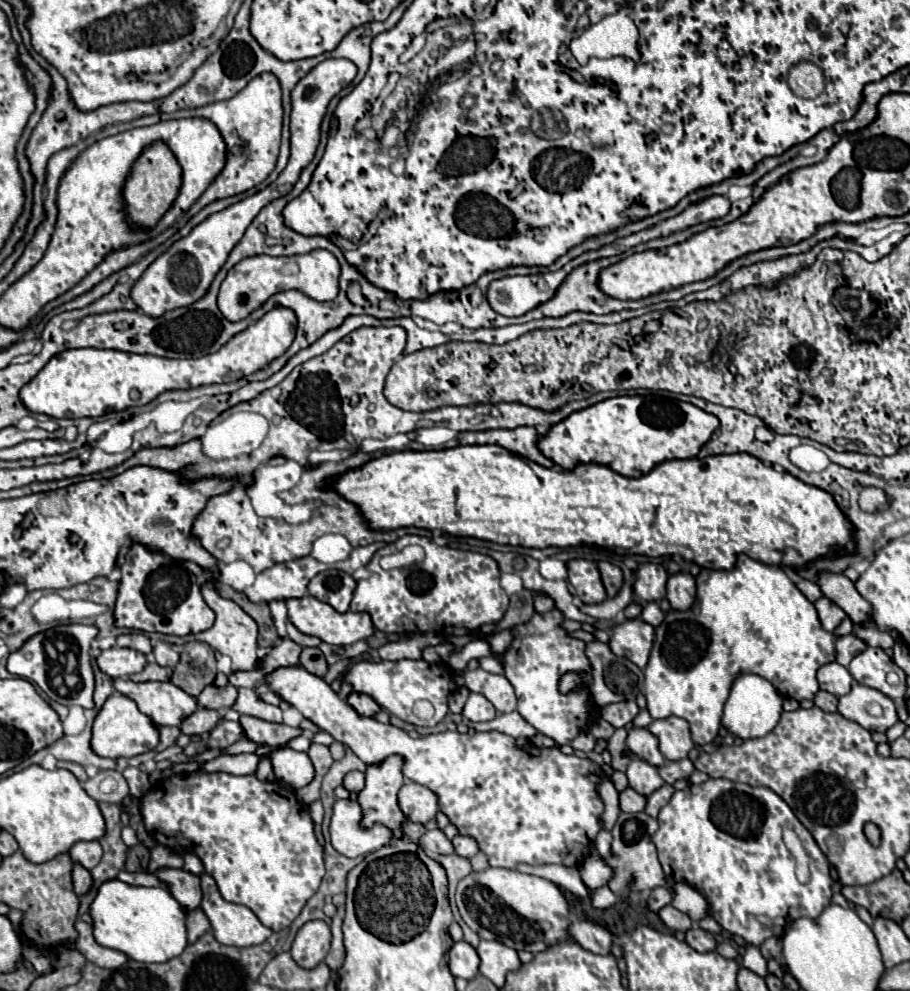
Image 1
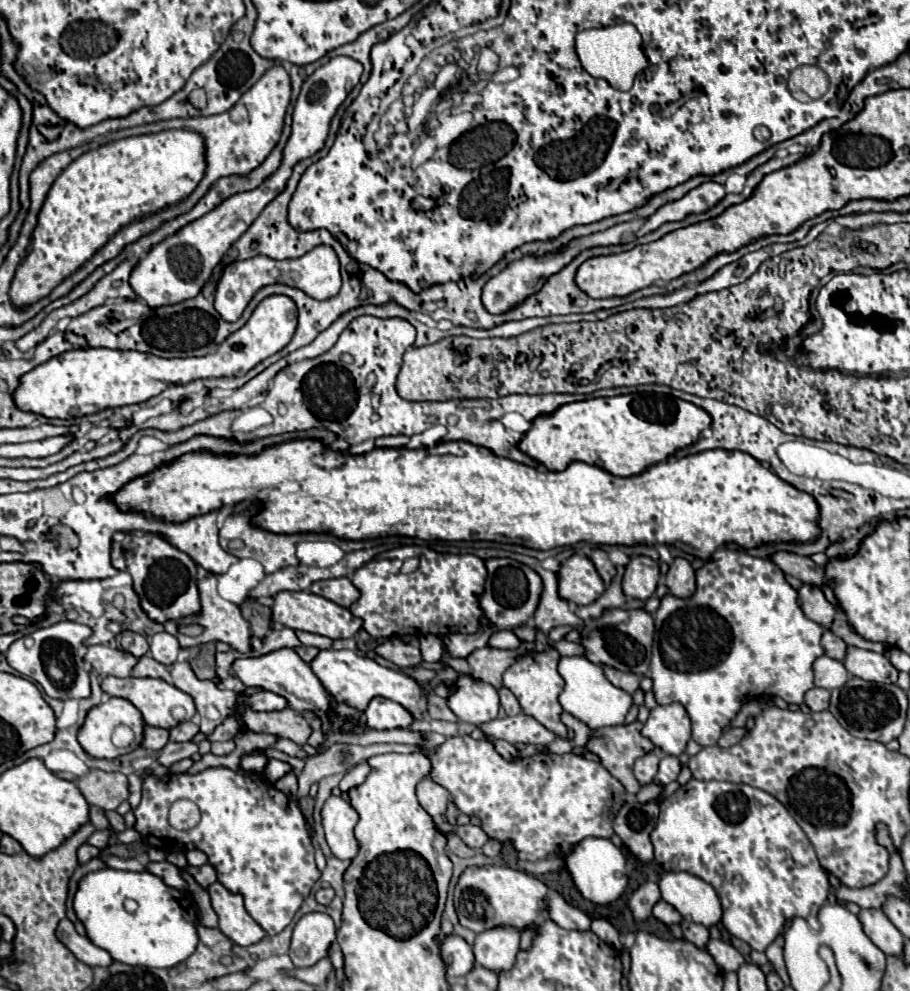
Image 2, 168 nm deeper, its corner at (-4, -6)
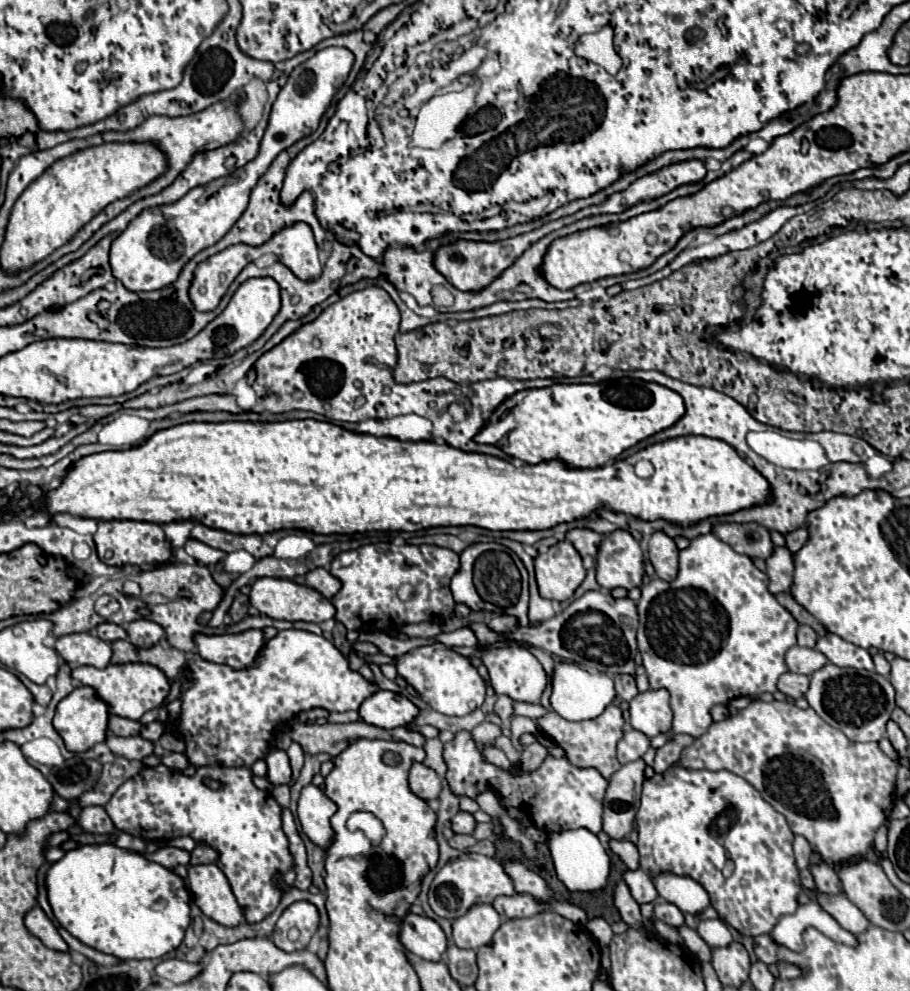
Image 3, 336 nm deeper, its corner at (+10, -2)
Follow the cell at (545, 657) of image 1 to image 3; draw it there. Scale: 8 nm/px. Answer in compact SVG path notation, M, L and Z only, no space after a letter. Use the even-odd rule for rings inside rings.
M504 647L504 649L486 649L482 653L482 663L488 669L492 687L498 695L508 695L512 701L540 703L540 697L548 685L548 677L540 661L522 647Z

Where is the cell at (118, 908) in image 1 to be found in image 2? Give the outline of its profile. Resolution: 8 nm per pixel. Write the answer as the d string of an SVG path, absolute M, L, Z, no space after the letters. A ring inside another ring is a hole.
M104 867L100 871L92 871L78 881L78 889L74 895L74 913L82 921L86 929L86 937L100 949L108 951L114 961L128 963L128 965L144 965L144 967L174 967L186 961L198 945L198 931L196 931L196 909L186 891L178 891L168 887L162 877L152 875L148 871L118 871ZM134 899L138 903L136 913L128 913L124 909L124 901Z

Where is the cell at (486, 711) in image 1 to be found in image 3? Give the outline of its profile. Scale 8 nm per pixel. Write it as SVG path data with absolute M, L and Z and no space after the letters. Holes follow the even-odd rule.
M428 645L428 647L418 647L402 657L396 659L398 675L402 675L408 685L412 685L422 701L426 701L432 709L444 715L452 717L464 717L478 709L484 703L486 697L486 685L478 671L470 665L470 661L454 651L450 651L446 645Z

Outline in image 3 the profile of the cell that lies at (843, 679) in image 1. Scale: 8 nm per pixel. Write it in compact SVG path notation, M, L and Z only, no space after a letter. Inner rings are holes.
M794 645L786 653L786 665L792 673L800 673L800 675L810 677L814 671L822 669L826 663L828 663L828 659L820 651L810 649L810 647Z

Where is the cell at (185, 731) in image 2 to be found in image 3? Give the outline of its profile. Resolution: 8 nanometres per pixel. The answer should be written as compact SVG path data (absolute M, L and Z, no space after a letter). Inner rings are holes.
M154 721L154 723L148 723L148 725L144 725L140 735L142 735L144 739L148 739L148 741L156 743L156 741L162 737L162 733L164 733L164 725L162 725L160 721Z

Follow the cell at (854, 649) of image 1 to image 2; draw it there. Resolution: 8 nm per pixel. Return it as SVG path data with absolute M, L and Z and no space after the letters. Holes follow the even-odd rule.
M824 629L824 635L822 635L822 647L824 647L824 653L828 655L828 657L832 657L832 659L838 659L838 661L842 661L844 659L844 651L846 651L846 643L840 639L840 637L836 637L836 635L832 635L828 629Z

